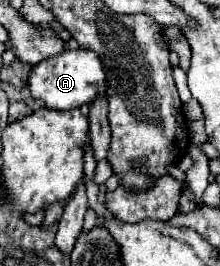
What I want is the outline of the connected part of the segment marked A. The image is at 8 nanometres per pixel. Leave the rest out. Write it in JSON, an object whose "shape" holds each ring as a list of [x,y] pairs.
{"shape":[[[65,50],[63,54],[57,54],[55,58],[47,58],[39,62],[39,66],[33,66],[29,72],[27,88],[35,100],[43,100],[47,108],[51,110],[71,110],[79,108],[81,104],[91,104],[99,94],[105,94],[105,70],[101,66],[101,60],[91,50]]]}

